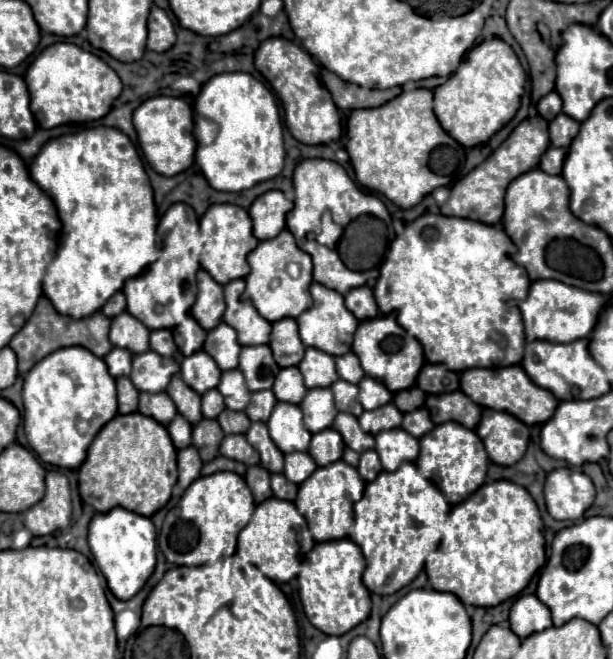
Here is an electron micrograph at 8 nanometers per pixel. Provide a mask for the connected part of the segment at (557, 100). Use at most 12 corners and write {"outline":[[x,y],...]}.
{"outline":[[555,91],[537,103],[543,119],[561,113],[561,97]]}

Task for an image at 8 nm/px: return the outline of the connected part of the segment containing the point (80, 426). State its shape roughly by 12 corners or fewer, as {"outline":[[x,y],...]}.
{"outline":[[85,347],[41,359],[23,427],[45,463],[77,469],[117,415],[115,379]]}

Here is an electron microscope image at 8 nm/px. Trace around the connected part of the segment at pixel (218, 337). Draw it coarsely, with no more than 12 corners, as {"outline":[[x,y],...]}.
{"outline":[[227,323],[207,333],[203,351],[221,371],[235,369],[241,351]]}

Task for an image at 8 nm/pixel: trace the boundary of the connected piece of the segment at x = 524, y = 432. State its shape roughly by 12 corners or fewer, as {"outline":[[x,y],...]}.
{"outline":[[483,409],[475,431],[497,465],[517,463],[529,427]]}

